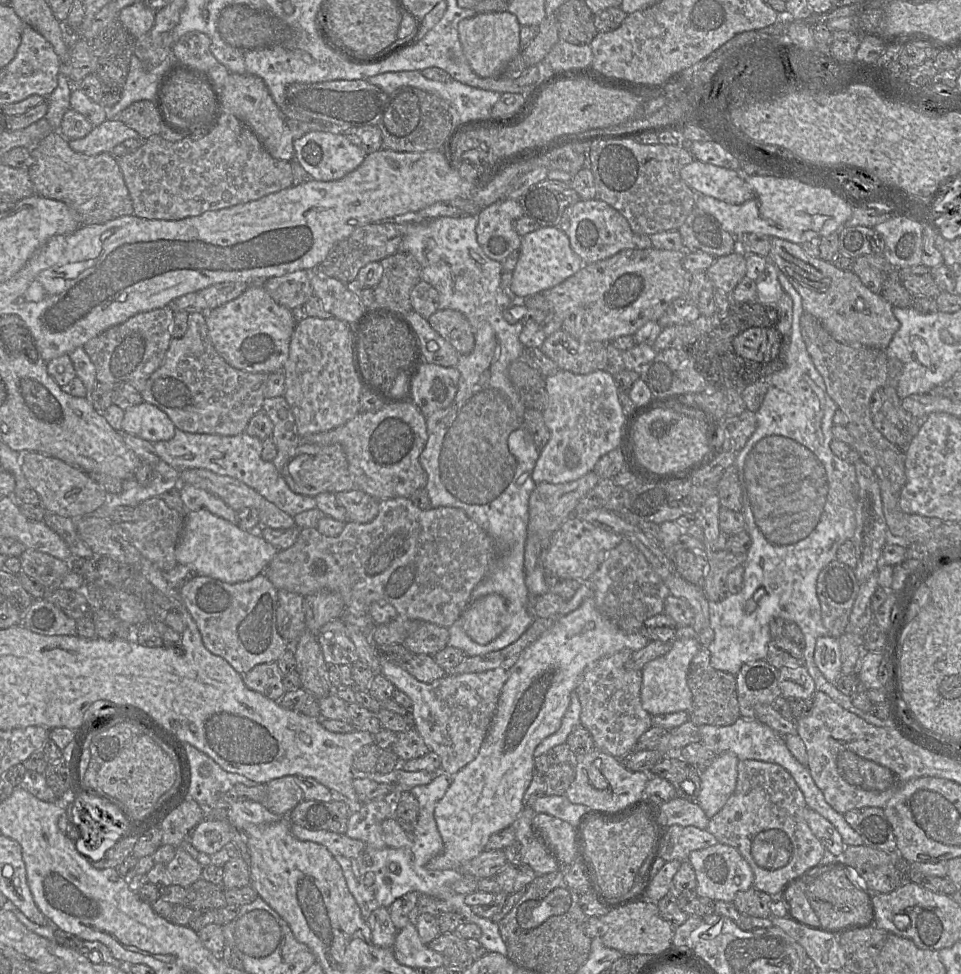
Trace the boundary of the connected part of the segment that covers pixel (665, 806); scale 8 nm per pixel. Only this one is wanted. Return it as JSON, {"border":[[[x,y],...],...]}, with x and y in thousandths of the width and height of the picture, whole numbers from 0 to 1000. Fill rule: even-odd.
{"border":[[[707,818],[690,824],[687,830],[677,831],[687,847],[693,851],[700,847],[709,847],[736,852],[739,843],[725,823]]]}

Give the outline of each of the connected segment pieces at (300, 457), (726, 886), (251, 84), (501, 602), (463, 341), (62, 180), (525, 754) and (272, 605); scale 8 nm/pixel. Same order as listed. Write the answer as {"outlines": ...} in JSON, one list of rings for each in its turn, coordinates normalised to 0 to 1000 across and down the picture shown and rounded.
{"outlines":[[[[313,455],[305,465],[305,469],[297,476],[293,489],[303,504],[316,509],[328,510],[336,505],[350,507],[352,505],[371,503],[363,483],[360,467],[353,456]]],[[[746,866],[718,876],[716,882],[725,901],[724,917],[741,925],[763,926],[767,916],[784,911],[785,897],[774,880],[762,869]]],[[[239,75],[229,95],[233,114],[245,118],[259,129],[285,162],[301,166],[307,164],[306,142],[299,121],[283,101],[273,80],[261,76]]],[[[509,610],[490,618],[478,634],[481,634],[485,651],[501,662],[516,656],[532,639],[527,616],[519,610]]],[[[455,318],[446,328],[450,337],[465,349],[478,364],[487,364],[494,353],[487,328],[478,319]]],[[[54,134],[45,144],[32,152],[33,169],[29,174],[36,199],[69,208],[80,221],[85,232],[107,230],[114,226],[138,221],[139,213],[128,179],[116,157],[89,159],[78,156],[72,150],[71,143],[61,134]]],[[[617,613],[592,630],[582,632],[576,641],[542,670],[538,680],[529,688],[517,728],[509,749],[493,780],[470,798],[463,816],[455,824],[452,839],[461,862],[461,874],[444,888],[450,893],[479,892],[481,887],[505,873],[509,859],[531,848],[545,831],[544,817],[557,793],[556,770],[559,765],[578,753],[593,724],[594,713],[604,703],[609,690],[622,678],[647,666],[659,669],[669,666],[676,658],[667,650],[651,650],[629,633],[620,623]]],[[[275,588],[245,600],[205,590],[186,605],[212,663],[234,677],[251,693],[268,682],[288,680],[302,664],[287,643],[288,607]]]]}

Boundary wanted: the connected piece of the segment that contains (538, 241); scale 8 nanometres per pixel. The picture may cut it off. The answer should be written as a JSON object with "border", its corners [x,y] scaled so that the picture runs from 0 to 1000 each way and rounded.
{"border":[[[562,233],[543,243],[532,297],[538,306],[565,301],[599,281],[606,273],[606,266],[595,257],[591,242],[582,233]]]}

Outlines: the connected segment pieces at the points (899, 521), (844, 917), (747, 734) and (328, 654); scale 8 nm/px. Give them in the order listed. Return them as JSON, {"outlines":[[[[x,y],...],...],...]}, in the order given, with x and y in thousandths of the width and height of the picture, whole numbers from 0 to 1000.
{"outlines":[[[[838,319],[832,326],[832,337],[840,360],[849,379],[857,390],[863,407],[882,429],[880,439],[888,449],[888,457],[884,458],[884,461],[889,461],[894,465],[895,470],[908,483],[914,492],[918,508],[920,530],[927,554],[932,554],[939,557],[961,556],[963,553],[967,553],[969,547],[977,541],[981,535],[973,531],[944,528],[938,524],[935,513],[939,501],[943,495],[942,462],[937,461],[918,447],[918,445],[911,438],[908,434],[908,426],[905,422],[905,413],[908,403],[913,399],[919,398],[923,391],[924,367],[921,359],[878,354],[870,350],[849,325]]],[[[876,891],[865,892],[842,902],[839,919],[856,952],[872,954],[902,948],[907,943],[907,933],[902,919],[884,907]]],[[[770,737],[759,745],[730,744],[727,746],[729,763],[745,775],[753,772],[764,773],[769,781],[790,780],[806,783],[817,789],[826,799],[835,812],[841,830],[846,831],[864,843],[874,855],[879,869],[898,868],[896,858],[881,845],[878,837],[869,833],[858,821],[855,812],[848,805],[841,787],[835,785],[821,771],[816,762],[816,757],[806,752],[797,743],[788,738]]],[[[350,636],[339,640],[330,652],[340,682],[366,683],[374,678],[370,663],[361,652],[359,640]]]]}

